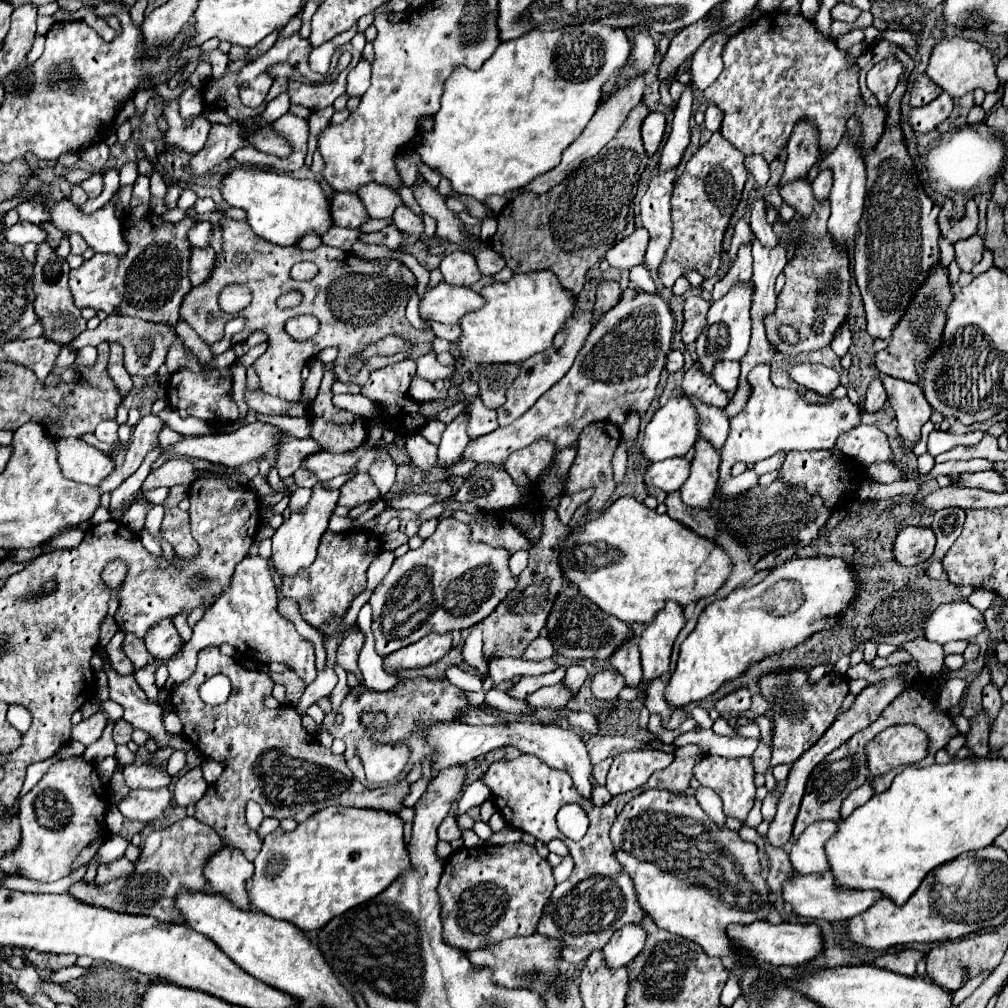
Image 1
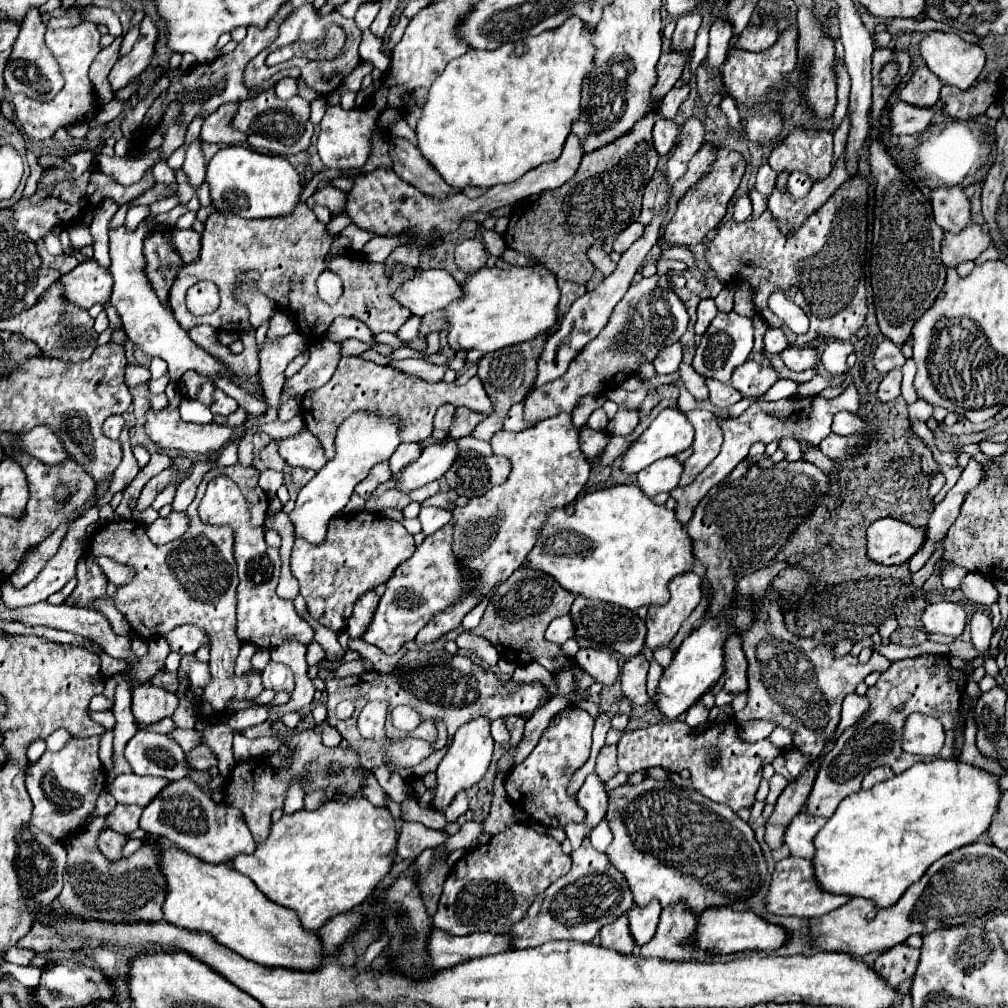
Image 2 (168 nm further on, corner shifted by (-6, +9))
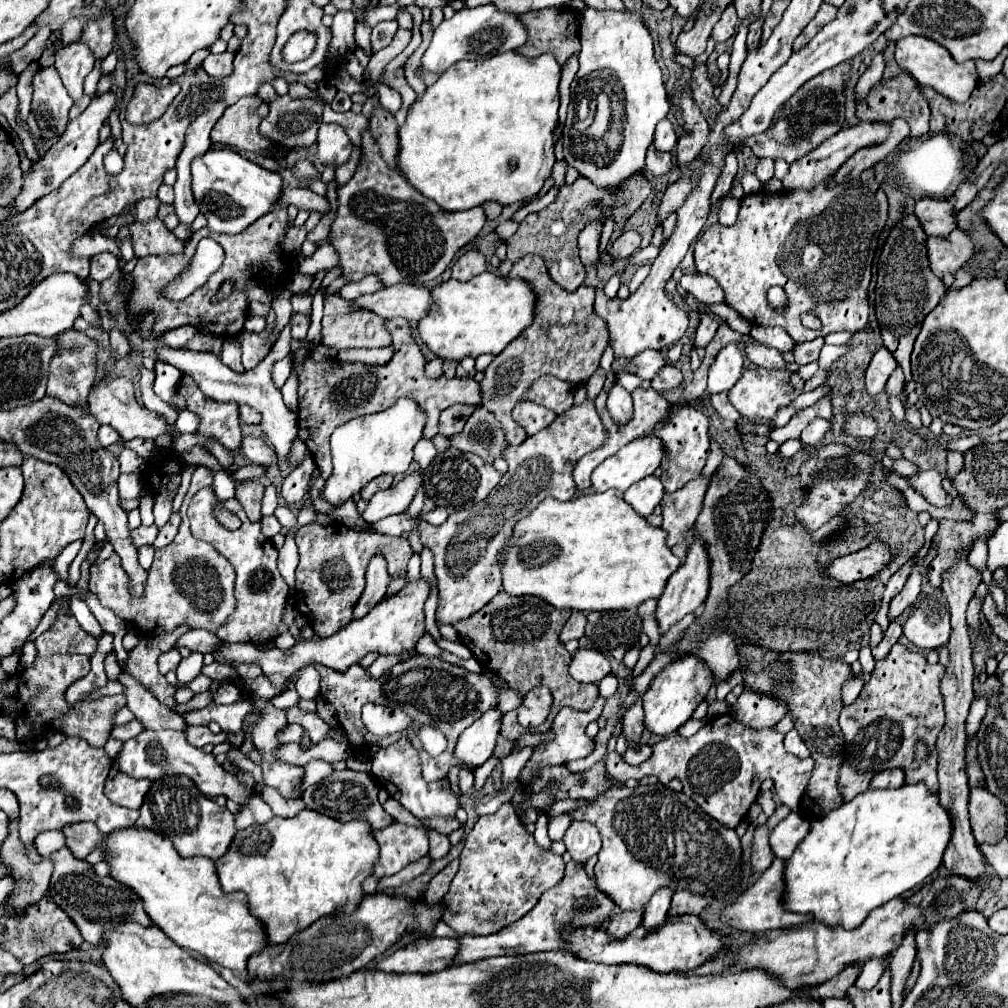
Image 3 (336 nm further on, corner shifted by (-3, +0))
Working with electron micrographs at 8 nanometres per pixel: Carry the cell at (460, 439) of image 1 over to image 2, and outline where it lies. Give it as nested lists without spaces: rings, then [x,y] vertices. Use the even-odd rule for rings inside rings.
[[[447,439],[445,443],[427,445],[421,451],[421,457],[401,469],[397,477],[395,489],[401,493],[411,493],[435,479],[439,479],[455,461],[459,449],[455,439]]]

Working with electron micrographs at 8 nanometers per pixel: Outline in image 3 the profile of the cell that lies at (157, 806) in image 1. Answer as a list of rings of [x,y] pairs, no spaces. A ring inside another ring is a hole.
[[[120,772],[114,780],[108,780],[106,782],[104,794],[108,796],[108,800],[112,800],[118,806],[140,810],[148,788],[150,788],[150,782],[148,780],[136,780],[136,778],[124,776]]]

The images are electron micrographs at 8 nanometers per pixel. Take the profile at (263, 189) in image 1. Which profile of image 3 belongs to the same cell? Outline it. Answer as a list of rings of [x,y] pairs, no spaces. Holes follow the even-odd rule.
[[[230,148],[208,150],[192,162],[192,192],[212,232],[238,234],[274,208],[282,194],[282,176],[260,168]]]

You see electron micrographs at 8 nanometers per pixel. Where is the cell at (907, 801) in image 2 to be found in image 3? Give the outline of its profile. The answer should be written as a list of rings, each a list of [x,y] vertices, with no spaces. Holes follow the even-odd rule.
[[[924,782],[904,784],[896,790],[866,790],[810,826],[806,840],[800,842],[792,858],[786,860],[784,880],[788,892],[784,904],[792,912],[812,914],[830,926],[840,924],[846,930],[854,930],[874,908],[922,884],[942,864],[950,838],[952,816],[948,808],[940,804],[940,796]]]

